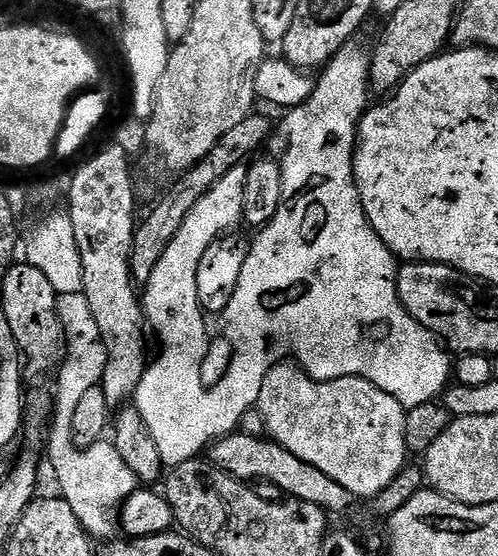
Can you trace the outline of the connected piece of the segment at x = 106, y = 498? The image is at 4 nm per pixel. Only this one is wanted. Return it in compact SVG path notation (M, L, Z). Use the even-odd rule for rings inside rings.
M83 292L68 293L61 293L56 300L56 315L60 317L66 353L63 355L64 367L54 385L54 415L46 436L46 462L56 473L59 493L68 501L70 508L74 508L74 516L78 516L84 529L93 539L108 540L118 530L118 508L137 490L138 483L126 460L118 456L118 448L111 440L101 440L81 448L72 435L74 411L78 409L78 403L87 390L100 385L106 372L106 344L98 332L98 324L94 324L94 312L90 312L86 296Z

